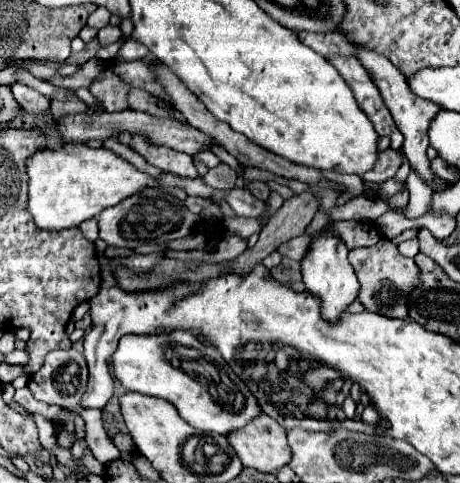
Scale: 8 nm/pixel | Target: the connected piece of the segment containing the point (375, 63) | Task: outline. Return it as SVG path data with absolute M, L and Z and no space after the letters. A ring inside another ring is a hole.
M358 49L358 53L360 53L360 57L358 57L360 63L368 69L368 73L372 73L372 79L376 81L376 85L378 85L378 89L380 89L380 93L382 93L382 99L384 99L384 103L386 103L386 107L390 109L390 113L392 113L392 117L394 117L394 121L396 121L400 133L404 135L402 151L404 151L404 155L408 157L410 167L416 171L416 175L418 175L424 183L427 183L432 188L432 191L444 191L444 189L436 183L438 175L434 175L434 171L432 171L432 167L430 167L430 159L426 157L426 149L428 149L428 145L430 145L428 127L430 127L430 121L438 115L440 105L436 105L436 103L432 103L432 101L428 101L428 99L422 99L422 97L414 95L414 93L410 91L410 87L408 87L406 77L404 77L386 57L380 57L378 53L368 53L366 49Z

